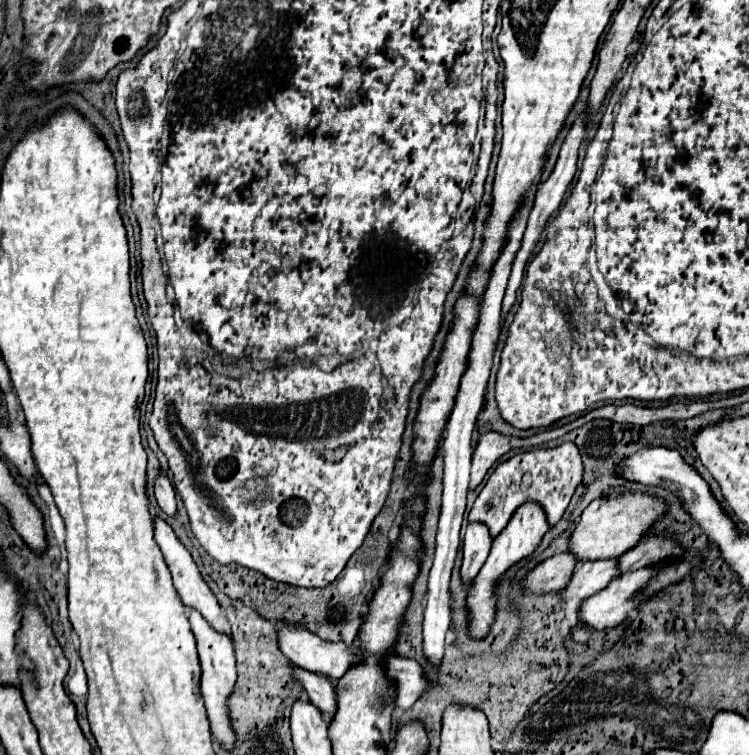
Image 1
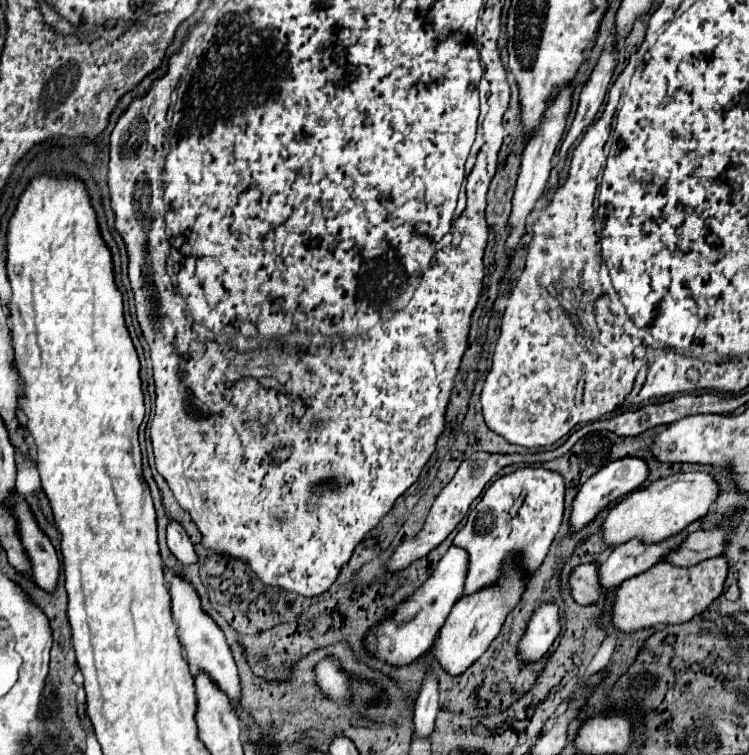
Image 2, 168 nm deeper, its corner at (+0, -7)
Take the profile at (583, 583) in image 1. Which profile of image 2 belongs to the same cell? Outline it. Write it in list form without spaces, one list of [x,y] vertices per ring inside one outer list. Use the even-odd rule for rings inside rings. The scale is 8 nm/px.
[[[684,533],[668,537],[654,545],[644,545],[638,539],[632,539],[620,547],[616,547],[610,557],[598,565],[598,583],[606,591],[616,589],[622,581],[644,573],[652,565],[656,565],[666,553],[678,547]]]

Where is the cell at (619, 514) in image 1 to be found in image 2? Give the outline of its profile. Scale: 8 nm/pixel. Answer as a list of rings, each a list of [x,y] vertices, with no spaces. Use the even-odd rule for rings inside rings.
[[[678,473],[658,479],[650,483],[650,487],[632,491],[620,503],[608,509],[602,523],[602,539],[608,547],[622,545],[632,537],[644,537],[644,541],[664,541],[664,537],[672,537],[672,533],[680,533],[692,521],[704,517],[710,505],[716,501],[716,493],[718,485],[706,473]]]

